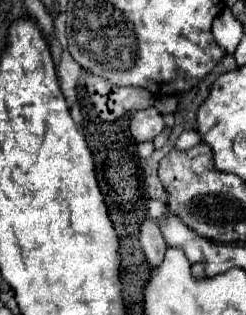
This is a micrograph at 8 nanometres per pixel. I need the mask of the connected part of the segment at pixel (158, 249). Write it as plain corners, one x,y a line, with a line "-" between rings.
146,217
144,223
142,223
140,243
142,243
142,249
144,249
144,255
146,255
148,263
154,265
154,267
158,267
160,261
164,259
164,253
166,253
168,245
166,245
166,241
164,241
158,225
150,217

